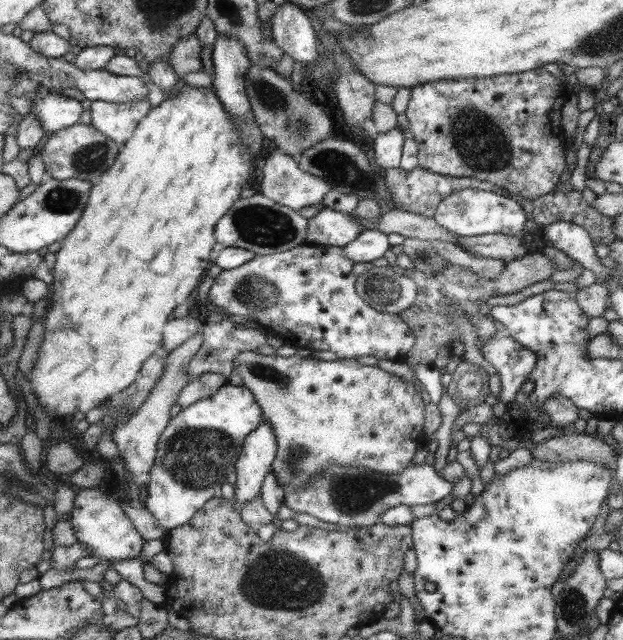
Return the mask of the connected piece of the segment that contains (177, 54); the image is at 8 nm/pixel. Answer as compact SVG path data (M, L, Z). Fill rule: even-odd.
M189 34L181 40L177 40L178 44L170 50L168 59L169 67L176 74L177 79L183 79L186 74L199 72L202 70L200 62L200 53L202 47L199 45L199 40L195 34Z

